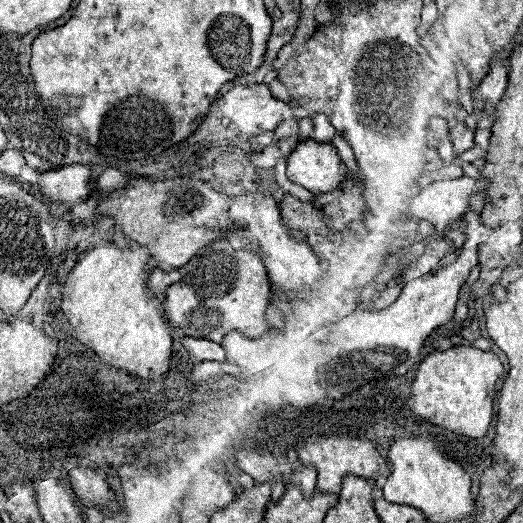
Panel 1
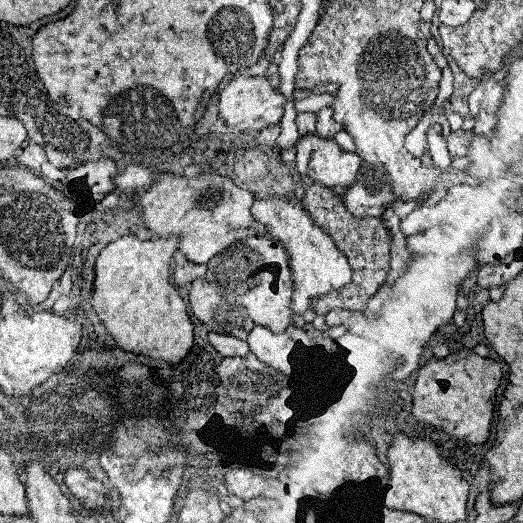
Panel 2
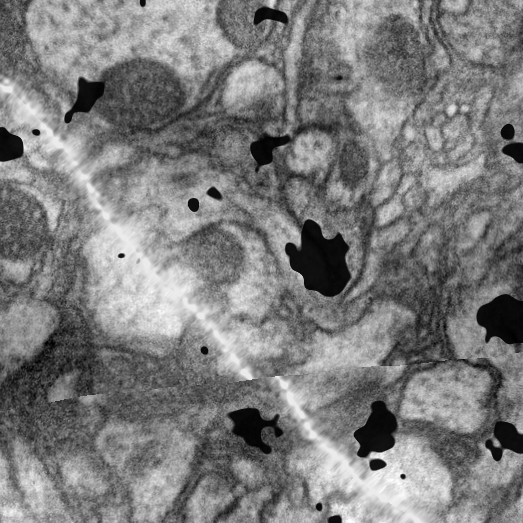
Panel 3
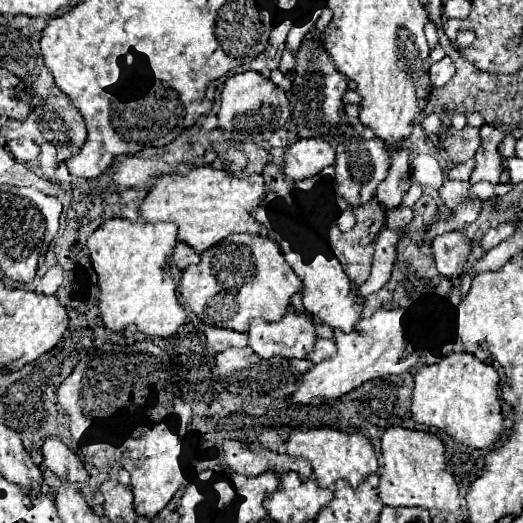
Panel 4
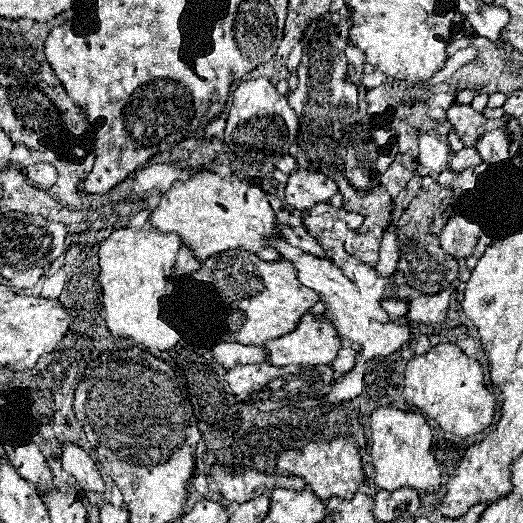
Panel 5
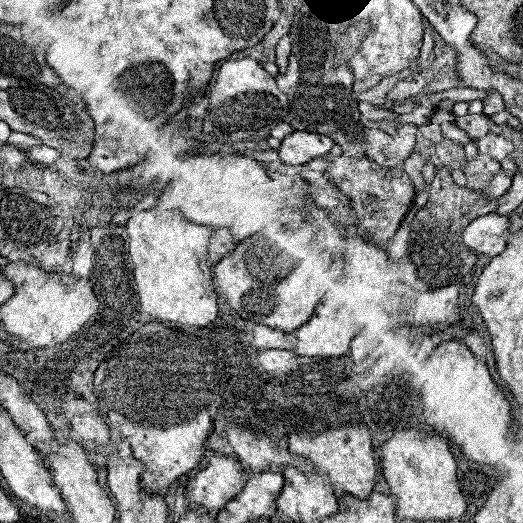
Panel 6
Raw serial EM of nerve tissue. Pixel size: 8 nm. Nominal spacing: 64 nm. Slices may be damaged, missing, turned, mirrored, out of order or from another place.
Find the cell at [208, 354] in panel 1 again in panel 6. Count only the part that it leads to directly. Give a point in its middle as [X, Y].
[267, 338]

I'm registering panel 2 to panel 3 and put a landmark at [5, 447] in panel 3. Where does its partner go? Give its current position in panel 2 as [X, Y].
[7, 446]

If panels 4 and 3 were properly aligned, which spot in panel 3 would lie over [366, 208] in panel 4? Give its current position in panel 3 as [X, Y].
[358, 206]

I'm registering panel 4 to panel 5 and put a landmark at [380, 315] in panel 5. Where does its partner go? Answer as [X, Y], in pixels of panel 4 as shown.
[365, 334]

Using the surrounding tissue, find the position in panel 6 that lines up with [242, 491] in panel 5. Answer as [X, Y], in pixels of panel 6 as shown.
[256, 462]

